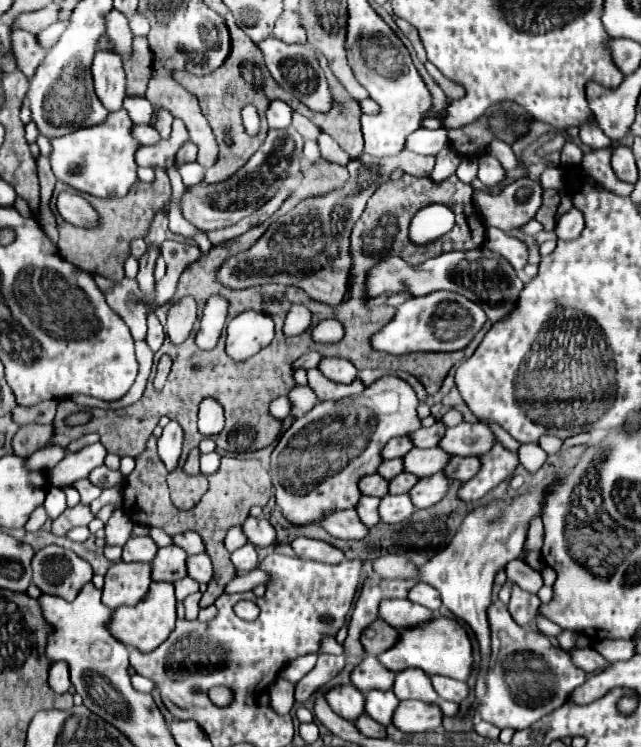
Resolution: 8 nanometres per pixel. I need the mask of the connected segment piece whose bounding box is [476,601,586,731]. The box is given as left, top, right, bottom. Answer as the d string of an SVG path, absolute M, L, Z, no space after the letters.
M502 601L488 607L488 621L492 631L492 659L486 679L488 693L476 709L486 723L496 725L498 729L526 729L566 703L570 693L586 681L586 673L570 663L566 651L554 647L540 631L520 627Z

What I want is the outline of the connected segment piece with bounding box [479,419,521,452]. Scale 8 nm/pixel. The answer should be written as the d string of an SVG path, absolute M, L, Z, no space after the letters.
M480 420L480 422L486 423L492 432L495 434L497 439L506 447L507 449L510 449L511 451L517 452L518 447L520 447L520 443L516 441L507 431L505 431L502 427L500 427L498 424L488 421L488 420Z

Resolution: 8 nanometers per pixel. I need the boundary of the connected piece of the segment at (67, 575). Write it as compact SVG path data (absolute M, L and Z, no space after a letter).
M48 545L34 553L32 583L48 595L72 601L78 591L92 579L92 567L74 551Z

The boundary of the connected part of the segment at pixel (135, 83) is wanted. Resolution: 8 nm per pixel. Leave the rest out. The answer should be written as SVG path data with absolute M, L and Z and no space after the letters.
M134 37L134 53L130 59L124 59L128 95L144 95L150 77L150 67L152 67L152 53L148 49L148 41L144 37Z

